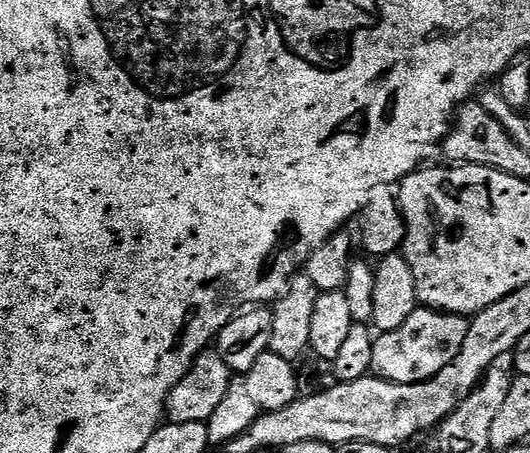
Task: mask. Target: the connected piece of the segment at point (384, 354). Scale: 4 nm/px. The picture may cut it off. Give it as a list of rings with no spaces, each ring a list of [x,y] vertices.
[[[425,307],[414,309],[412,315],[408,315],[408,319],[400,323],[400,327],[396,327],[396,331],[378,333],[375,336],[372,347],[372,370],[386,381],[405,385],[432,379],[437,373],[444,371],[444,367],[448,367],[448,363],[452,363],[456,355],[460,355],[460,347],[464,347],[469,326],[470,321],[460,313],[444,313],[441,309]]]

